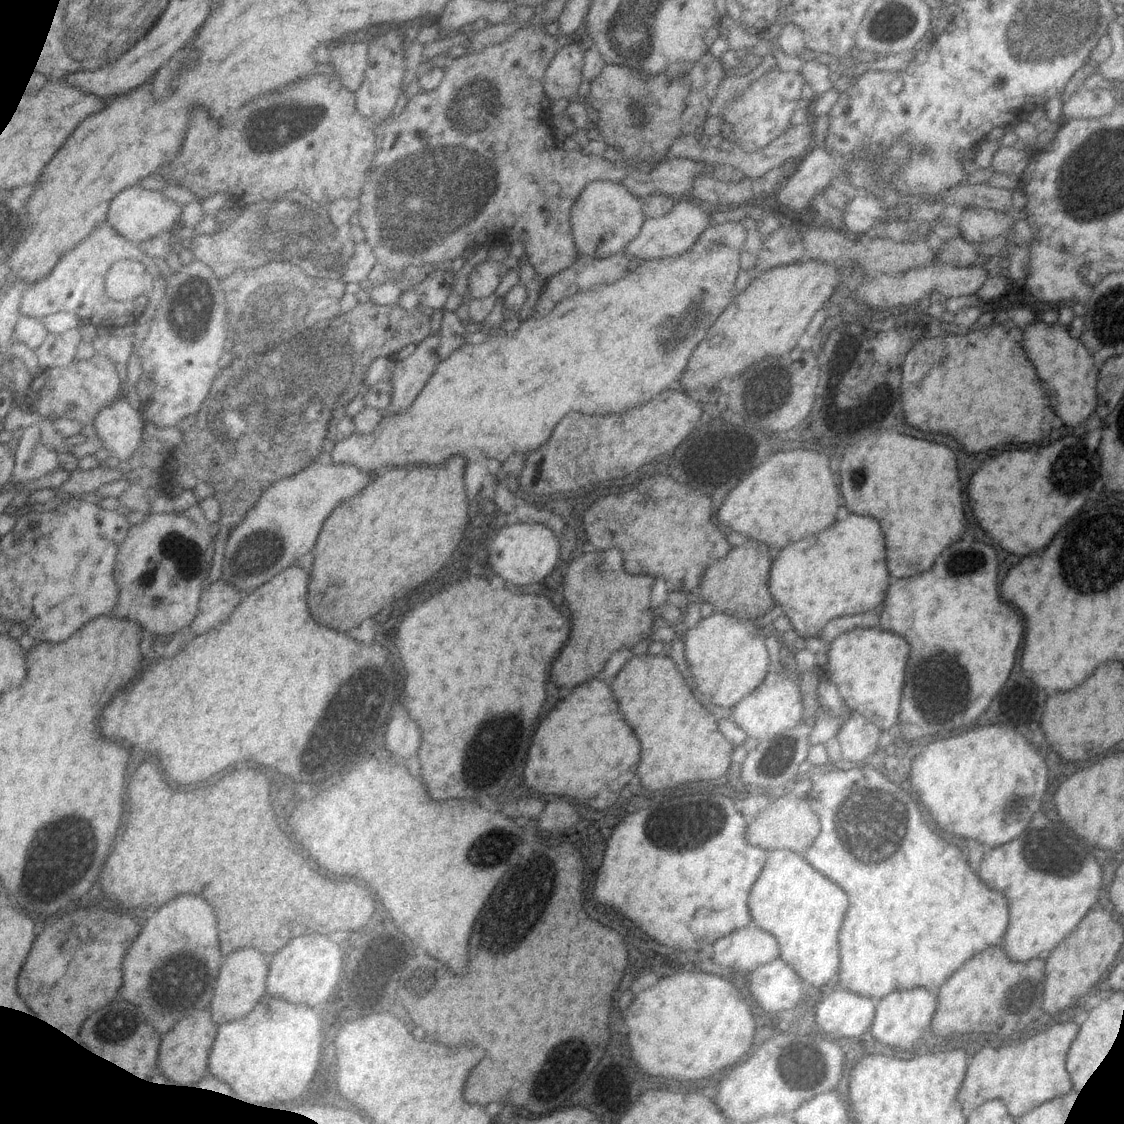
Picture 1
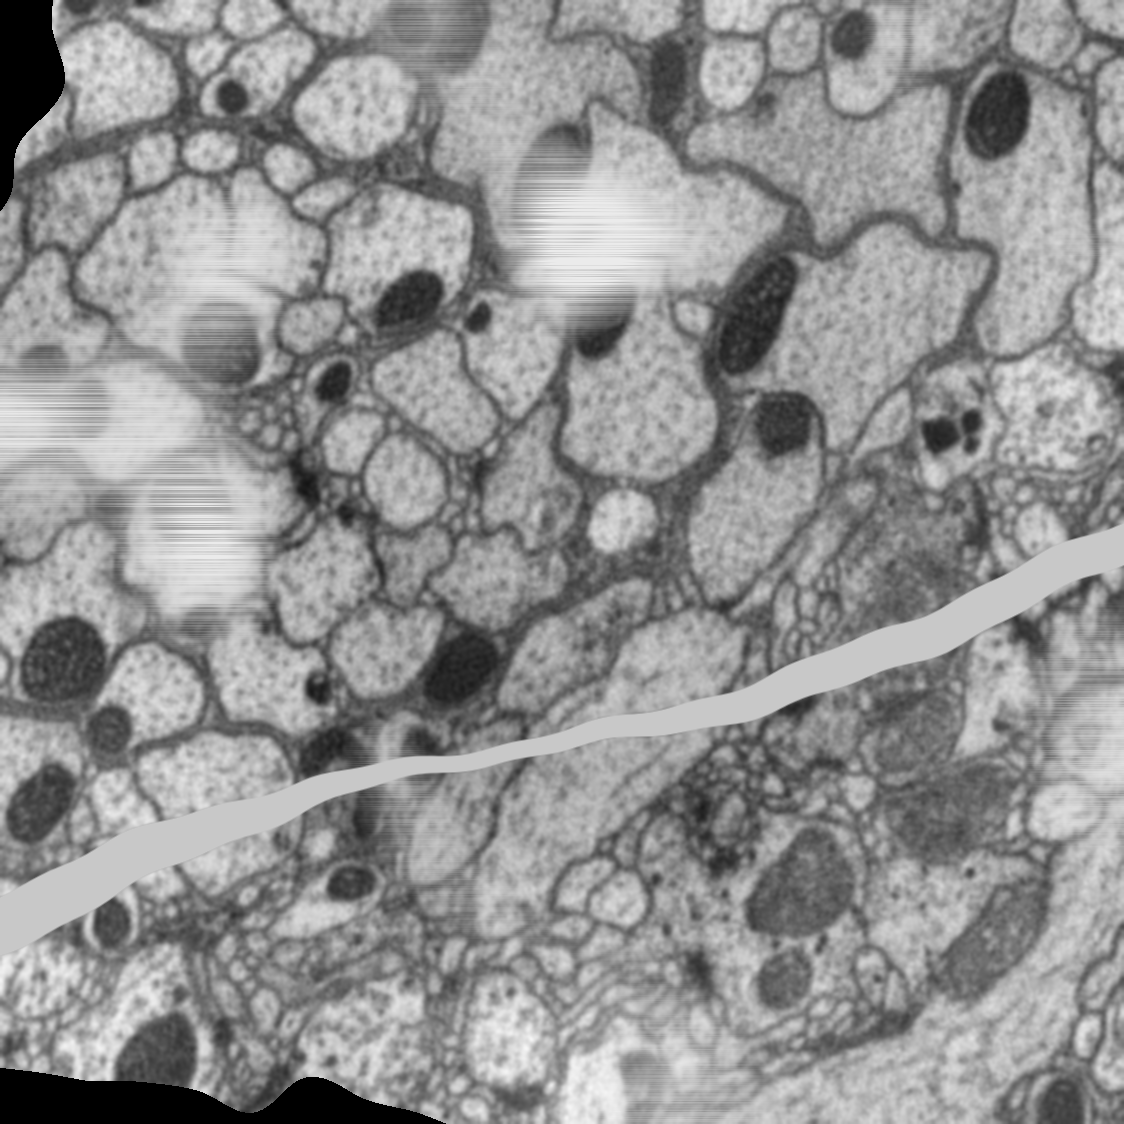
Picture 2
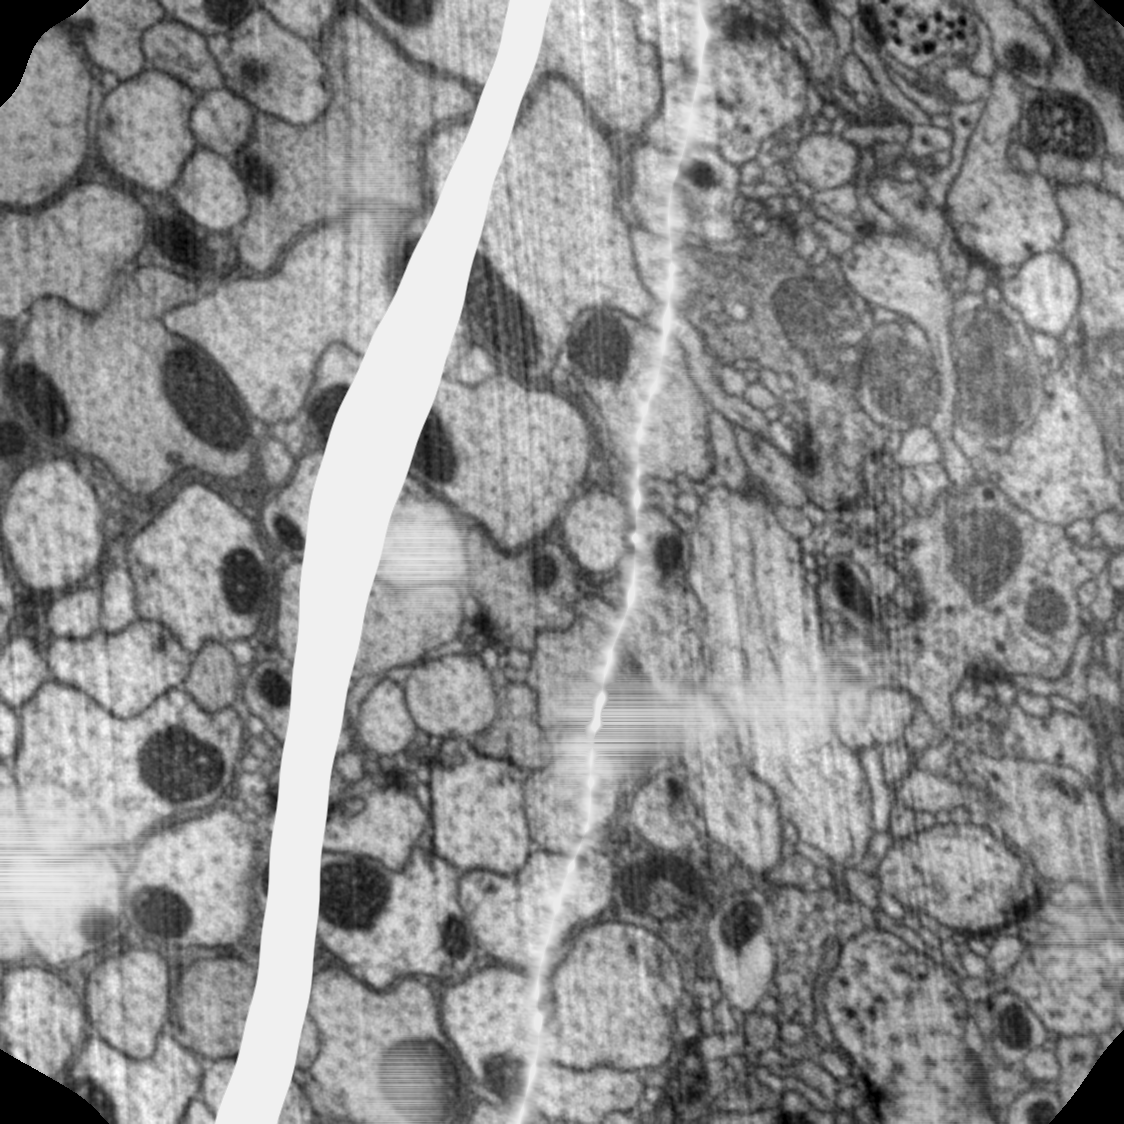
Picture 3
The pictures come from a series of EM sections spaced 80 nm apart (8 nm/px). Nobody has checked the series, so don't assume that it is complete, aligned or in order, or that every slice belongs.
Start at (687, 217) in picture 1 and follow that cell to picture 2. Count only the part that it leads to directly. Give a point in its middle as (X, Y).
(571, 892)

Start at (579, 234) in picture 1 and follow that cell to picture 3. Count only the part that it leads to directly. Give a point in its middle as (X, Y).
(891, 711)

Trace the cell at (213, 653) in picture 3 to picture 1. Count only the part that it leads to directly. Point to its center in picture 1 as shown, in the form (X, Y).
(788, 822)

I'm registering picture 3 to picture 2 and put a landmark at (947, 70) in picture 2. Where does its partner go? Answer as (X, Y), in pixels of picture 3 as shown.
(336, 10)

